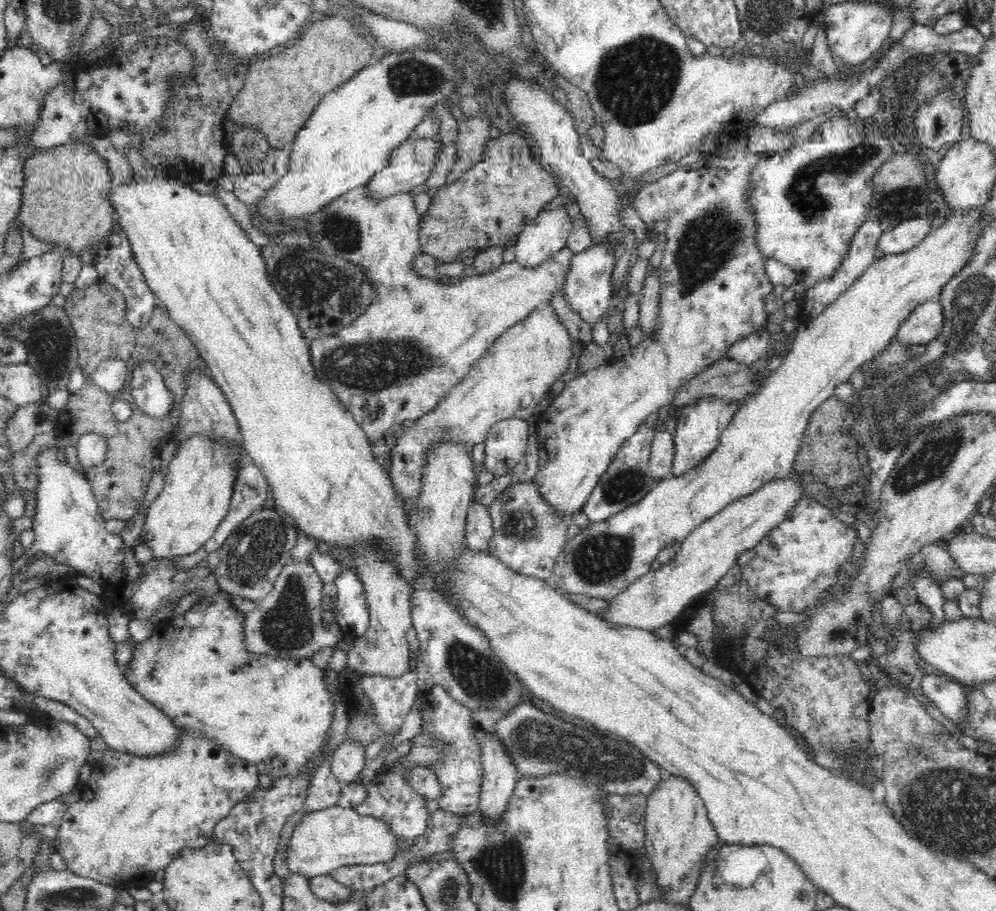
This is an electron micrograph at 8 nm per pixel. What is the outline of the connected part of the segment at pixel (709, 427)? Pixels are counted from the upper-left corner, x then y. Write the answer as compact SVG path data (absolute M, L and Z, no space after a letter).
M701 398L682 407L673 434L675 457L671 475L683 475L695 466L702 464L706 457L718 446L722 431L726 430L729 422L734 418L734 414L742 408L743 404L745 404L745 400Z

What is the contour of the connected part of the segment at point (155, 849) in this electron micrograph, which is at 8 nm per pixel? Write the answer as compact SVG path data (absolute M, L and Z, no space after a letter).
M197 727L180 729L178 731L175 745L163 753L133 755L126 751L117 751L108 748L97 762L90 764L91 776L89 780L86 784L81 783L77 787L81 791L81 797L77 802L69 805L66 814L58 823L59 833L57 834L57 838L52 841L53 851L58 851L59 854L64 856L68 869L80 876L90 877L105 885L119 889L126 890L132 887L144 888L154 881L154 872L156 870L165 870L172 860L178 858L178 854L180 854L182 849L202 848L214 841L214 828L216 828L218 822L226 818L230 814L230 810L240 801L260 787L258 785L260 784L260 773L258 772L257 765L237 757L234 753L230 753L221 742L206 737L204 731L201 731Z

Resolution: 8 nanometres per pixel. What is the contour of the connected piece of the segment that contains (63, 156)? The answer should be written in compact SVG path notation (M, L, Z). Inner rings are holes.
M77 141L70 145L58 146L53 149L44 150L44 152L38 151L37 154L35 153L34 156L24 161L23 178L21 205L17 214L16 222L21 226L24 226L34 238L40 241L48 240L48 242L45 243L50 244L50 242L52 242L51 245L60 244L65 246L68 250L70 249L70 251L79 254L91 249L111 233L112 224L114 224L116 215L114 214L114 205L113 201L110 200L110 196L112 196L112 190L114 190L116 182L113 181L113 175L111 174L111 169L109 168L109 163L106 161L106 158L103 158L101 154L98 154L96 147L89 144L89 142Z

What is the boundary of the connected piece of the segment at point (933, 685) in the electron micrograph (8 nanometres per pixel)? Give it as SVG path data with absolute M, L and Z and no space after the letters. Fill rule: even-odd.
M925 670L920 680L922 692L928 700L934 702L944 717L956 724L966 718L965 694L962 683L955 680L942 678L942 674Z

